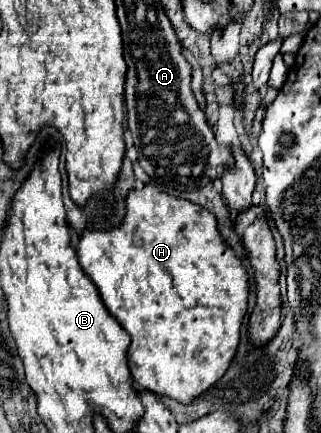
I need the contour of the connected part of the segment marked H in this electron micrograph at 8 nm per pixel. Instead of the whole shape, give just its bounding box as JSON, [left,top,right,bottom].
[78,185,248,405]

